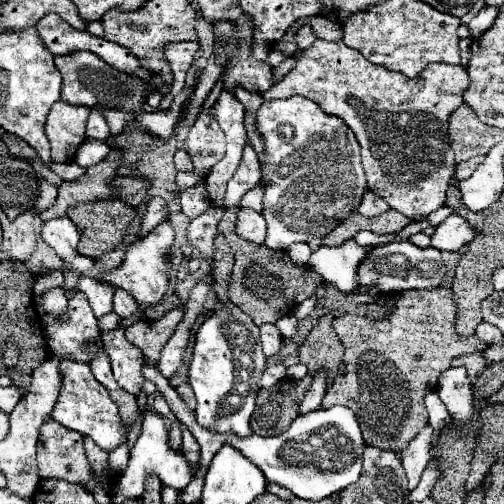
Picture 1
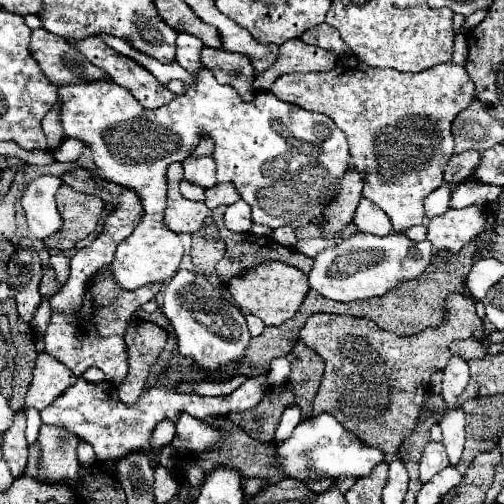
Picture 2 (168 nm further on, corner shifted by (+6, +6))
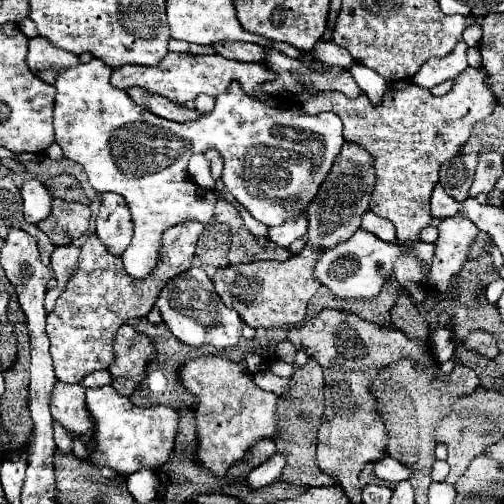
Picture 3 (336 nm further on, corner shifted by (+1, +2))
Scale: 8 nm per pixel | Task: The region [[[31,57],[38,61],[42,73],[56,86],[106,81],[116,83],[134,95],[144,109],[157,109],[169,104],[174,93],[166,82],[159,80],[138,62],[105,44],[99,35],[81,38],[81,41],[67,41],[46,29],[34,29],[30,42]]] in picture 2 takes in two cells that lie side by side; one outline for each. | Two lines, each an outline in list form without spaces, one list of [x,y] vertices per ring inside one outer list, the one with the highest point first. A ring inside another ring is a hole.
[[[46,29],[32,30],[30,52],[42,73],[56,86],[95,81],[112,83],[108,73],[94,66],[70,41]]]
[[[99,35],[81,38],[81,41],[71,40],[70,44],[72,44],[74,48],[77,48],[81,54],[84,54],[94,66],[107,72],[110,79],[112,79],[112,83],[116,83],[117,86],[121,86],[121,88],[127,88],[144,109],[157,109],[160,108],[160,106],[169,104],[170,101],[174,99],[174,93],[167,87],[166,82],[157,79],[154,74],[151,74],[146,68],[140,66],[138,62],[132,60],[132,58],[124,56],[124,54],[120,54],[120,52],[116,52],[116,50],[110,48]]]

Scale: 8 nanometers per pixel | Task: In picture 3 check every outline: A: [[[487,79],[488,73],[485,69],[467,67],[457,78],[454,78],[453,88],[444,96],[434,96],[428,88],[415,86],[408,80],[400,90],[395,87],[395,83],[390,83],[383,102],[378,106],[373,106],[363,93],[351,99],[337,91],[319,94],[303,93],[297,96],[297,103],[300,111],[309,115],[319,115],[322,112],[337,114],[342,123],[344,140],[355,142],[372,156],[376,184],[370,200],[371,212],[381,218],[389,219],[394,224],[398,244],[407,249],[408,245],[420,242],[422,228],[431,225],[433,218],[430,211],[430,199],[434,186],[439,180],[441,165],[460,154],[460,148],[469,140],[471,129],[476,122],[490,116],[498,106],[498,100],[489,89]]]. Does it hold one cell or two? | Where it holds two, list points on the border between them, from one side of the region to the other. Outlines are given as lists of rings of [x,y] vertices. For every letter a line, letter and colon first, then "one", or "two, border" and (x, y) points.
A: one

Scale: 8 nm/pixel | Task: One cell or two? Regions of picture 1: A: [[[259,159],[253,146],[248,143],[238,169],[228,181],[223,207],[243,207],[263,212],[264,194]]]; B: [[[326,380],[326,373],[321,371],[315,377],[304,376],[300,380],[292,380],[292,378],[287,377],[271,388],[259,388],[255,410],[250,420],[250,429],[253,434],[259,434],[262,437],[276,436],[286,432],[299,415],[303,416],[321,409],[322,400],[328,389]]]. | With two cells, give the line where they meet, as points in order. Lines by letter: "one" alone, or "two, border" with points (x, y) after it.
A: two, border (261, 182), (250, 188), (240, 198), (239, 206)
B: two, border (313, 377), (305, 391), (304, 397), (299, 403), (298, 415)

